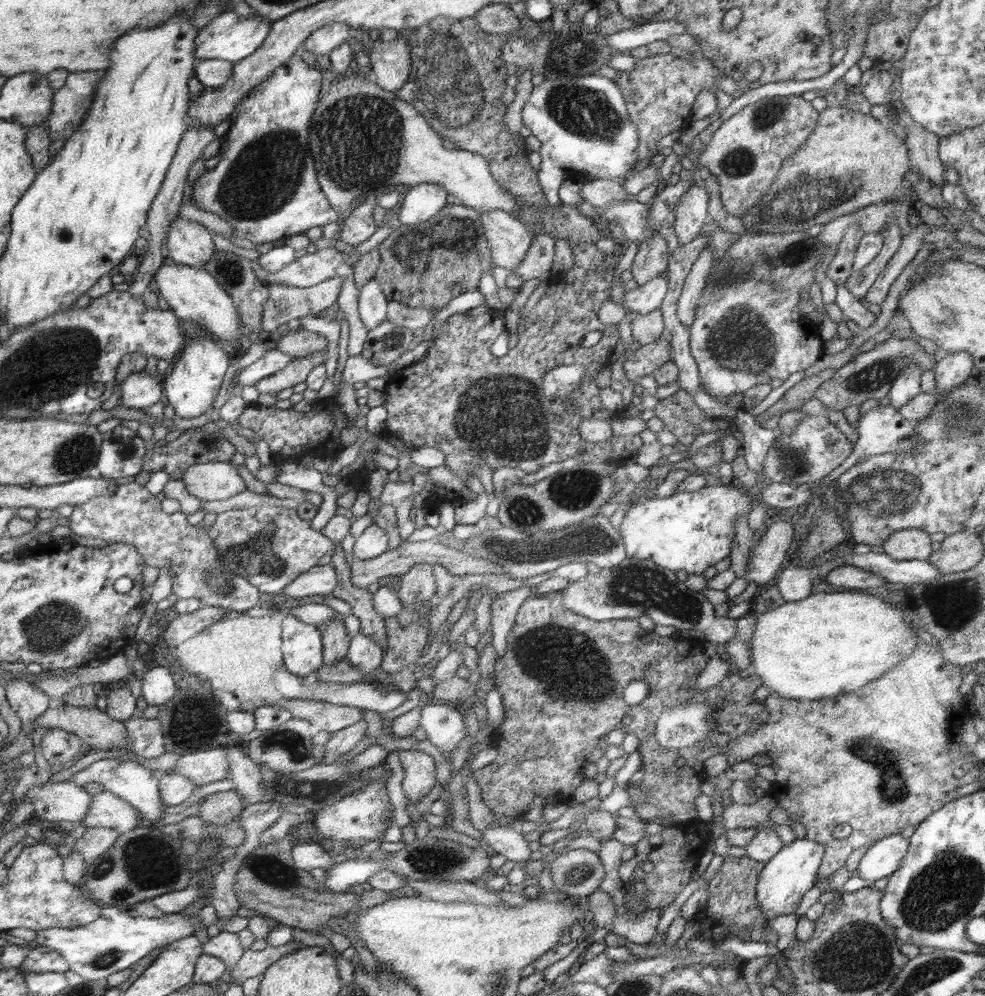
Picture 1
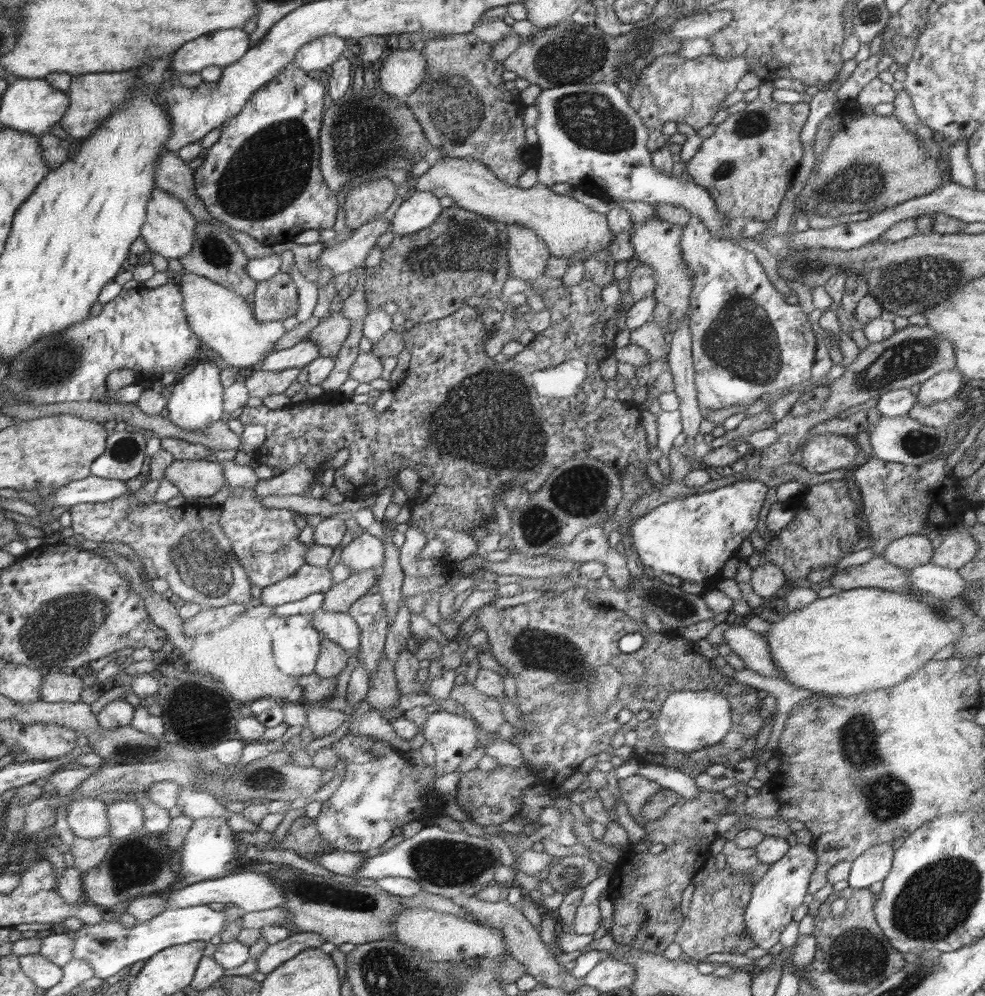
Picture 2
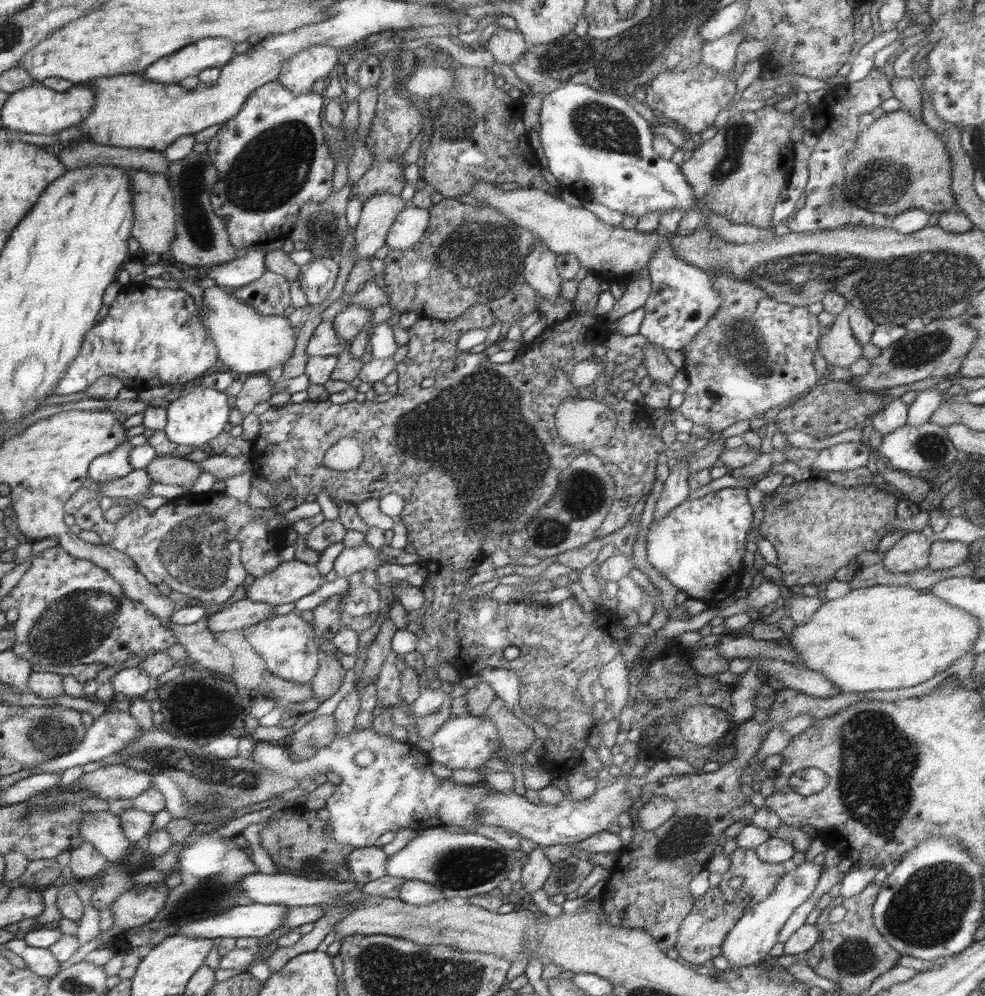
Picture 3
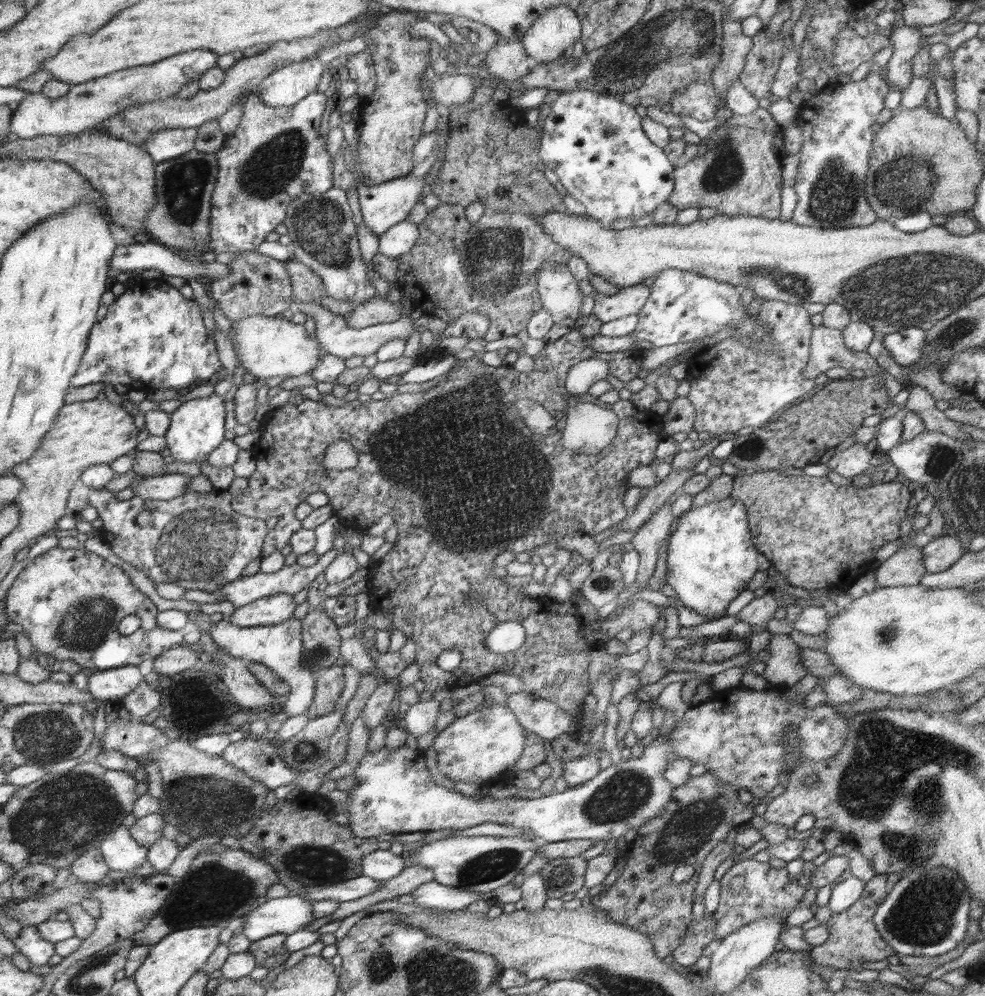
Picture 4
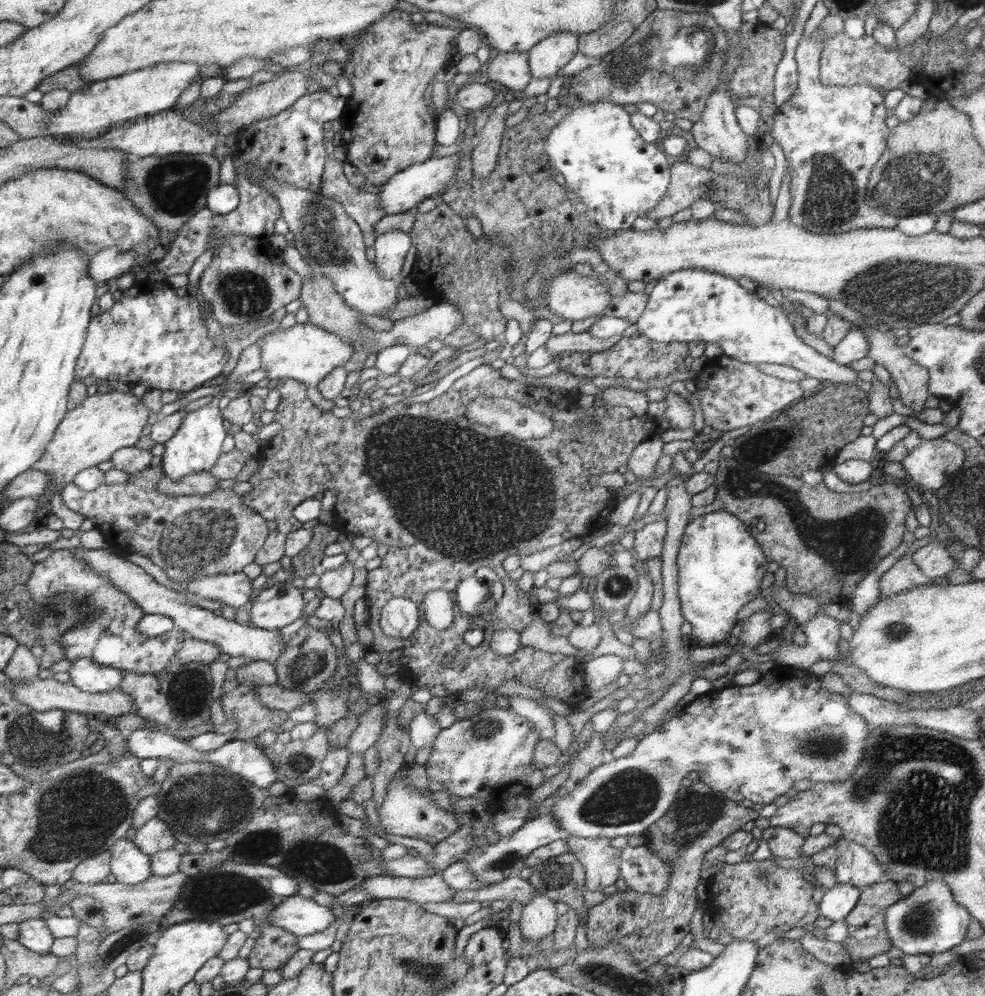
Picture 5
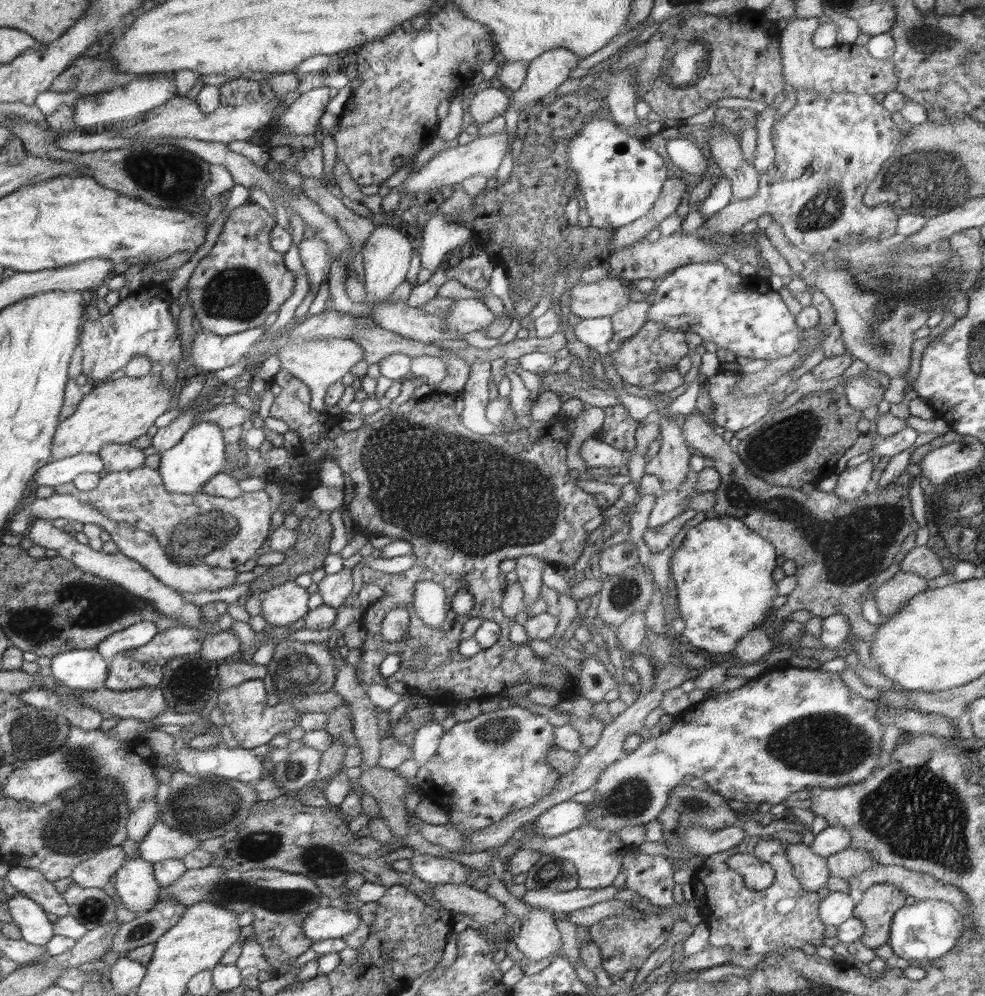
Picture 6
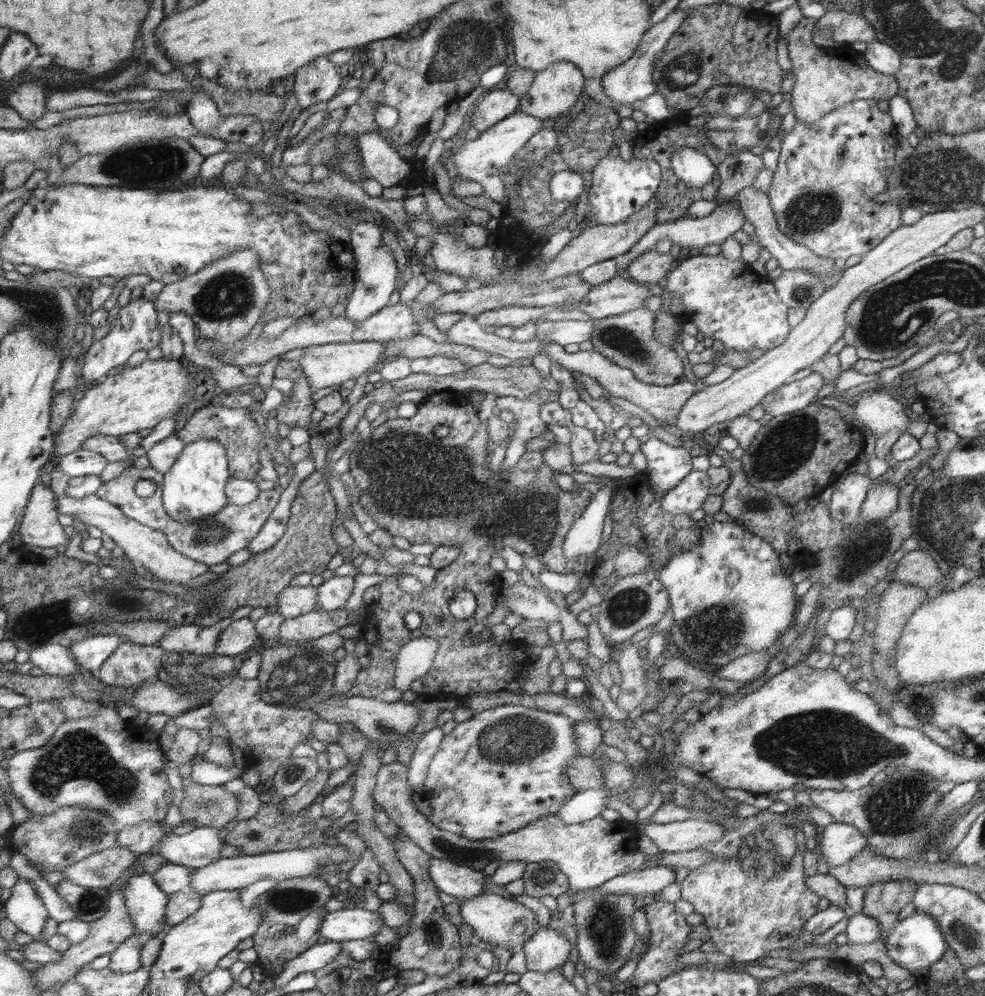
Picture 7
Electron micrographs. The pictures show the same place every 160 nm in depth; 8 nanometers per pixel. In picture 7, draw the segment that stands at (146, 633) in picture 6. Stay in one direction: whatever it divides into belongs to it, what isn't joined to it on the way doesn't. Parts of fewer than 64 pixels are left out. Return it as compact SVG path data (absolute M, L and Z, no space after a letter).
M98 635L86 638L78 644L69 647L77 668L86 672L96 673L106 662L106 659L114 654L118 646L126 643L130 639L122 639L118 635Z

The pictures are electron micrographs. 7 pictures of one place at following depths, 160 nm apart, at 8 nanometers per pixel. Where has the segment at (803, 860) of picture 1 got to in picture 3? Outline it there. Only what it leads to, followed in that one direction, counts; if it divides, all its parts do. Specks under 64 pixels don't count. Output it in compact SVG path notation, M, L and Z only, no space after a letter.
M804 861L796 866L791 862L787 863L786 871L771 895L744 912L722 942L721 955L730 964L727 970L759 965L760 962L765 961L772 946L779 942L779 936L786 920L800 904L804 904L809 899L825 870L826 866L816 864L814 861Z

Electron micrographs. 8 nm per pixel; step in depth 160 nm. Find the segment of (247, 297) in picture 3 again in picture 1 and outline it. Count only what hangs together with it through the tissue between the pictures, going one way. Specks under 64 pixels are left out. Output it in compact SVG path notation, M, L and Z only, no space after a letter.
M342 276L320 284L302 288L290 285L270 285L270 298L265 302L262 316L264 334L273 338L278 326L292 318L302 319L308 314L320 313L337 304L341 292Z

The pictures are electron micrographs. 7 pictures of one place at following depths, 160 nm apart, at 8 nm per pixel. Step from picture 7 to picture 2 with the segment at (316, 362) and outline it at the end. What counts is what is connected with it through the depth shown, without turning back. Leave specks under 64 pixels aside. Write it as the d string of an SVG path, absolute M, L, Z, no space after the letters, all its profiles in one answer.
M183 270L182 279L178 284L175 283L185 298L185 313L190 326L193 326L194 334L197 334L208 348L218 353L225 366L242 368L245 373L255 370L287 332L282 321L262 322L254 318L256 312L252 312L252 306L246 298L229 290L229 287L206 278L205 275Z

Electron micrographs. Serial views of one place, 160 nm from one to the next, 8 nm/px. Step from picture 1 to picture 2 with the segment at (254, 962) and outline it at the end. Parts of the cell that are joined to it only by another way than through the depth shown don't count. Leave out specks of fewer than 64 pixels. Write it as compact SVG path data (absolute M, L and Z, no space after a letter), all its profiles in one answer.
M300 931L291 933L288 938L268 945L266 951L258 957L256 973L262 972L265 976L274 972L283 962L294 958L306 949L320 949L325 940L315 932Z

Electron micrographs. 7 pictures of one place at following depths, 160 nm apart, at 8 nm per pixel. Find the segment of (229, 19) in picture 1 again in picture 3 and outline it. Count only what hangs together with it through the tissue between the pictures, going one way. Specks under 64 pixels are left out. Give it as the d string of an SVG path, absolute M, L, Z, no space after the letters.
M206 38L188 45L184 50L178 50L169 57L153 65L141 74L152 82L164 85L179 84L184 78L198 77L206 69L221 69L235 57L236 44L230 39Z

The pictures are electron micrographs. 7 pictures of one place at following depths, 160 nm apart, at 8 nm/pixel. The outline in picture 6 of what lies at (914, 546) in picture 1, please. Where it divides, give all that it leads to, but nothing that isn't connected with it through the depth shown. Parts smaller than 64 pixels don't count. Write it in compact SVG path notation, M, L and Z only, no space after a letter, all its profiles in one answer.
M899 571L891 580L875 587L875 603L883 621L905 608L911 598L924 592L931 583L914 573Z

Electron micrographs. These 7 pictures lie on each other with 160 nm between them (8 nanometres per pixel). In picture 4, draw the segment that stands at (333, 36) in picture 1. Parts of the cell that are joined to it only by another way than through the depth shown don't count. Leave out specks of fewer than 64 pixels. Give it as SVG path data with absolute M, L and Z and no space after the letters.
M318 53L303 62L293 63L270 74L253 92L266 104L278 108L292 106L317 92L320 78L327 65L318 60Z

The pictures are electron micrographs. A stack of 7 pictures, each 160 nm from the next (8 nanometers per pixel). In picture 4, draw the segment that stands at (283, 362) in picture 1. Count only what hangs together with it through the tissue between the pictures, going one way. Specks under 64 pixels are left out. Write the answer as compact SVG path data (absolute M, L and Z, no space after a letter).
M299 303L300 311L314 318L316 323L315 337L320 341L325 352L338 358L350 358L352 356L370 356L376 354L378 349L388 340L407 340L407 336L421 328L414 324L411 316L401 315L394 322L378 323L366 328L356 328L347 323L347 320L338 314L330 312L318 303Z

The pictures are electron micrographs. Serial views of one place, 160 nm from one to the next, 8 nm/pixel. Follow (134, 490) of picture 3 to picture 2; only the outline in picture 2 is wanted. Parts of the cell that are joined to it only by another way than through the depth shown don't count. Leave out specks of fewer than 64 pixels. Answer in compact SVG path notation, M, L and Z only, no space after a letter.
M90 475L88 478L70 482L69 485L57 489L44 502L59 506L72 507L82 503L102 503L115 500L128 493L126 481L98 478Z

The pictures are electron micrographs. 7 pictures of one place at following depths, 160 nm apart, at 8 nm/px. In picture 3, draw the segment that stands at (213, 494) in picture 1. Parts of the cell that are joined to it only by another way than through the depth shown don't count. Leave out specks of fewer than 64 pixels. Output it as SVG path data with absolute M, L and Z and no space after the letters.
M157 455L145 471L153 482L160 482L164 485L178 485L191 492L194 483L198 482L198 476L204 476L199 462L186 459L186 457L172 457L172 455Z

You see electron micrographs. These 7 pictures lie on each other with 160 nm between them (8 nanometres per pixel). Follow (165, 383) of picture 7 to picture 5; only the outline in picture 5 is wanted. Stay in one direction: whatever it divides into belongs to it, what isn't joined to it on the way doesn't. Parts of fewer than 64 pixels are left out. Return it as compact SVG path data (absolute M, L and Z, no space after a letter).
M118 391L104 394L96 392L86 397L78 406L69 409L61 421L60 428L57 429L54 440L49 442L44 456L33 466L34 469L47 472L51 476L46 493L38 498L41 513L36 522L49 514L48 506L54 494L61 494L65 486L72 483L81 470L110 461L117 450L136 446L141 440L142 428L146 426L150 413L151 410L148 410L133 392Z

